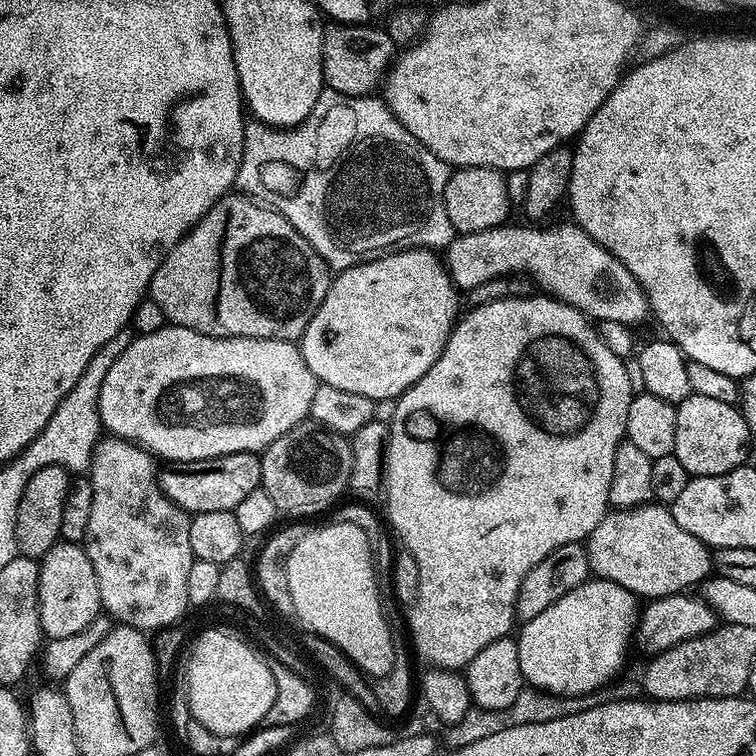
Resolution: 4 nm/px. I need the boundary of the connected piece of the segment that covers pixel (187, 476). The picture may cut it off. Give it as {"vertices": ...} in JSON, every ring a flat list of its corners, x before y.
{"vertices":[[255,452,226,454,213,460,195,460,185,464,173,463,161,467,158,485,164,497,185,514,198,512,233,511,246,494,260,487,260,456]]}

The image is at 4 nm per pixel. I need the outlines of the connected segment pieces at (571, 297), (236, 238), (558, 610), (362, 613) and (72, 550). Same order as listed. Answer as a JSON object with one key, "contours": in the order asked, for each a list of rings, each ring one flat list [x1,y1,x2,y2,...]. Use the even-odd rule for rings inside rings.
{"contours":[[[567,223,558,228,550,228,546,232,543,232,540,226,524,226,528,228,501,226,481,232,461,232,453,235,452,241,447,248,443,249,442,263,447,269,449,279,460,290,464,290,464,288,471,290,482,282,499,280,509,277,511,274,526,272,532,274,533,278,544,287,541,289,547,295,574,306,593,321,609,320,610,322,622,322,629,326,637,326,636,324,642,323,644,319,649,319,648,296,638,282,638,278,634,278,634,274,630,274,630,270,626,270,626,266,622,266,622,262,618,262,618,258,614,258,614,254,610,254,610,250,606,250,598,242,594,242,594,238,590,238,590,234,586,234,586,230,582,230,579,224]],[[229,194,220,200,201,220,196,223,186,235,175,244,169,252,164,253,164,261,154,270,154,278,148,287,150,300,156,303,156,308,165,316,169,325,177,324,186,330,194,330,207,336,241,336,242,338,270,338,271,340,299,341,300,335,306,330,310,318,318,310,322,298,326,298,330,283,330,269,314,249,308,245,306,238,290,226,290,222,281,212,269,208,243,194]],[[590,578,582,586,562,594,554,606,546,606,538,618,523,621,524,628,518,635,518,662,522,666,525,681,533,689,549,692,556,696,586,695,609,683,624,664,624,651,634,636,638,619,638,600,630,590,609,580]],[[329,522,325,528,316,528,313,530,305,531,304,536,298,542,298,546,294,546,294,554,290,554,290,558,287,560,288,567,288,582,290,590,290,598,295,598,296,608,298,609,298,615,304,616,304,621,308,624,312,624,312,629,316,632,324,632,332,640,336,640,336,644,341,647,342,652,353,665,360,672,364,671,366,675,372,676,371,678,379,678,390,674,393,666,398,663,398,656,396,656,396,648,392,645,392,632,388,629,388,620,384,617,384,608,380,605,380,591,382,591,381,585,377,583,376,574,371,566,371,552,370,545,366,540,365,534,362,534,361,530,352,525,338,525,335,522]],[[57,542,45,556,39,557,38,563,40,631,48,640,67,638,69,634,84,629,92,619,101,615,98,578,94,578,94,566,90,566,88,553,81,545]]]}

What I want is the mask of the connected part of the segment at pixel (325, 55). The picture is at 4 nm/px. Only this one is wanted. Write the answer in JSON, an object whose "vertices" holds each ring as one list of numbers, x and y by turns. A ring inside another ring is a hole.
{"vertices":[[332,26,324,33,324,45,322,46,322,74,324,83,331,91,347,96,371,96,376,92,375,88,385,83,390,69,394,64,394,57,398,49,396,43,390,38,387,30,380,32,373,26]]}

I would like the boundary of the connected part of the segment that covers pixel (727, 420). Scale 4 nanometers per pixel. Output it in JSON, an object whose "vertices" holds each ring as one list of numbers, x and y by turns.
{"vertices":[[693,394,675,407,677,430,673,453,686,466,689,477,726,474,747,461,744,459,748,456,750,433,743,411,737,405]]}

